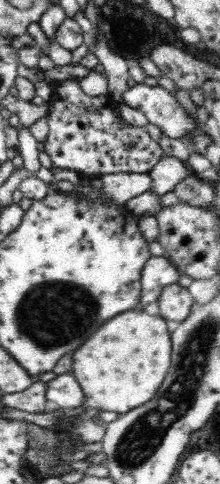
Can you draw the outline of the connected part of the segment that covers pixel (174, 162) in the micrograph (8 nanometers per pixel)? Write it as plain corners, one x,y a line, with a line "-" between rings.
165,154
150,170
149,176
153,181
153,190
150,192
162,196
175,191
176,186
195,174
190,172
187,161

